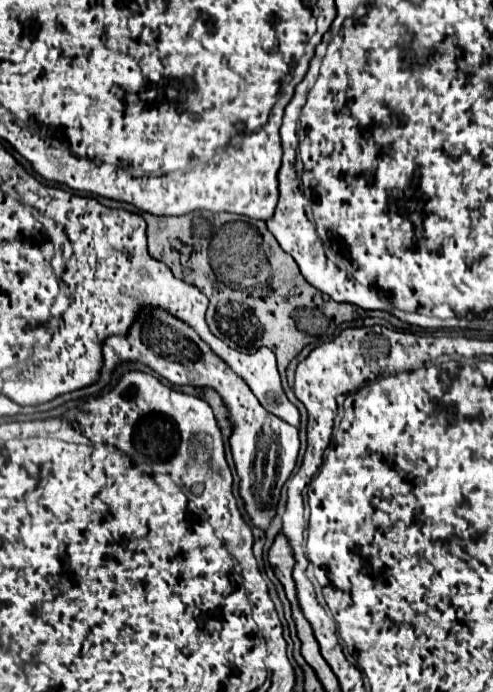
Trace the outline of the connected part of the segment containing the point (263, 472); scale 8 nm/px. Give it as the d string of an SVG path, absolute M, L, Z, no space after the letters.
M149 312L137 320L125 338L111 336L103 342L103 368L100 379L89 387L89 392L99 394L111 384L115 368L123 362L139 362L149 366L159 376L167 378L171 384L191 384L191 386L207 386L213 388L225 408L231 422L231 454L241 478L239 494L245 502L245 510L253 522L253 526L263 532L269 528L273 518L277 516L277 504L281 498L281 488L289 480L299 452L299 430L285 420L279 420L271 412L267 412L253 392L249 392L247 384L217 358L211 348L181 320L167 312Z

